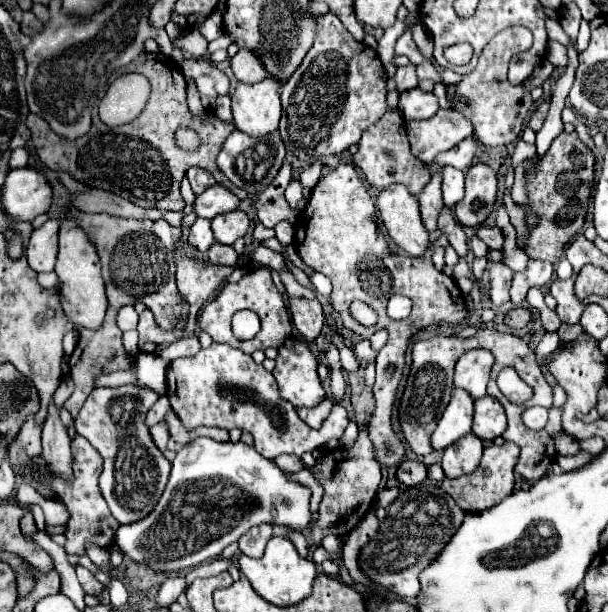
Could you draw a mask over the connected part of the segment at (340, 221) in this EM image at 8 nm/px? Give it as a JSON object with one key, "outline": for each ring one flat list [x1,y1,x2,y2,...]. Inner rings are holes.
{"outline":[[347,163,339,165,331,173,319,179,319,183,313,187,309,207,303,211,303,219,295,223,295,247,299,253,303,253,303,261,313,267,315,271,327,275,333,283,333,295,331,295,331,305,335,311,341,313,343,325,355,334,367,339,377,329,385,329,389,333,387,345,377,353,377,381,373,385,377,409,371,415,371,443,373,443,373,453,379,465,385,467,395,467,405,459,405,445,399,439,399,435,393,431,393,421,391,421,391,411,395,405,395,393,399,387,399,381,403,377,405,369,405,351,411,343,411,339,425,327,429,325,455,325,467,317,465,301,461,297,461,291,457,283,447,277,443,271,437,271,431,263,431,259,425,257,403,257,403,255,393,255,387,247,385,235,377,227,377,211,375,203,369,197,363,181,357,175,357,169],[393,293,405,295,413,301,413,311,407,319,393,321,387,317,385,307,387,301],[359,299,367,303,377,315,379,321,373,327,363,327,359,325,351,311,349,305],[387,365,395,365,395,375,389,379,385,369],[385,441,391,445,391,453,385,453]]}

